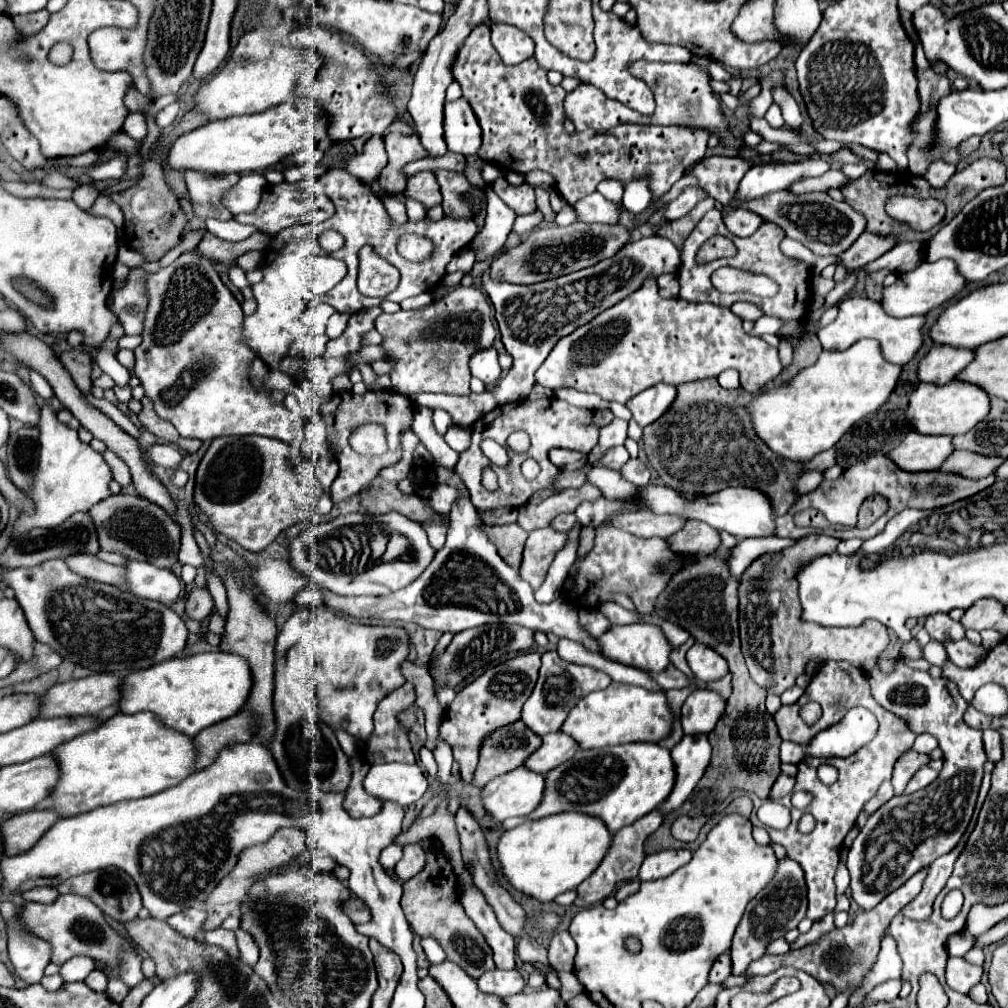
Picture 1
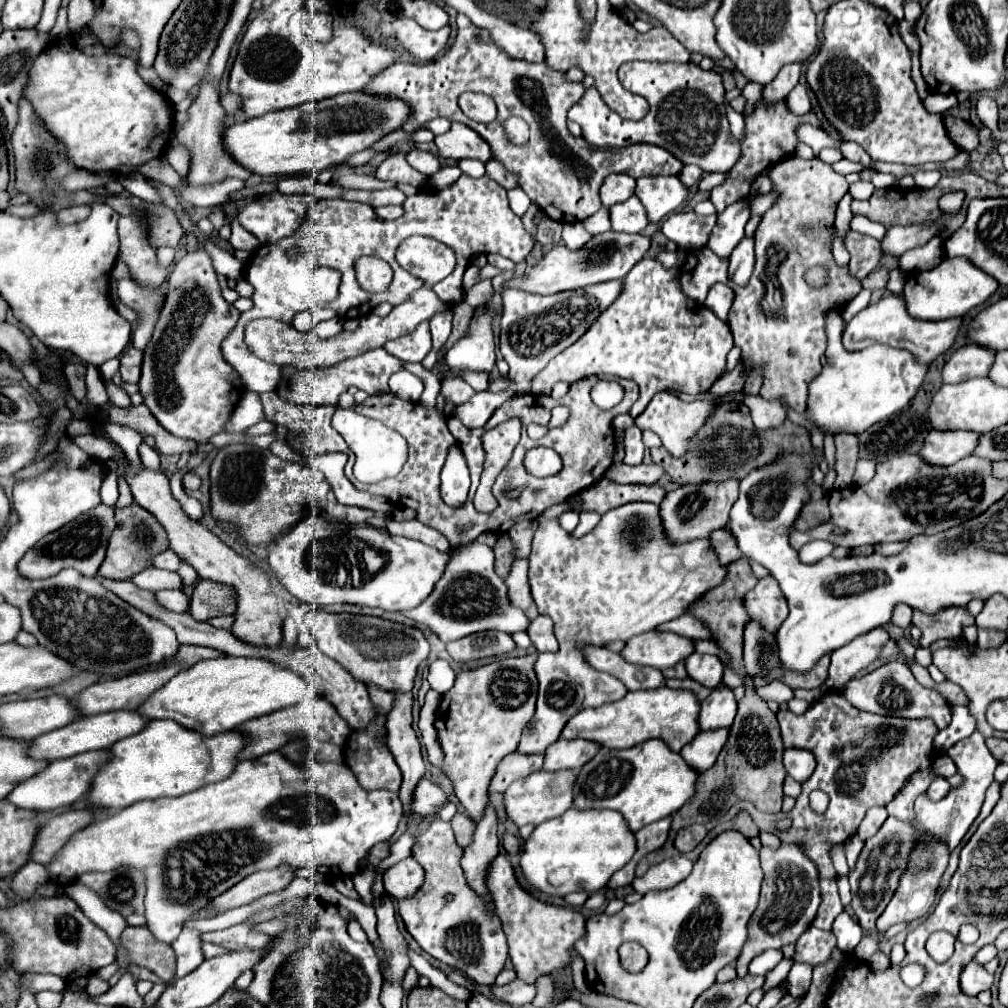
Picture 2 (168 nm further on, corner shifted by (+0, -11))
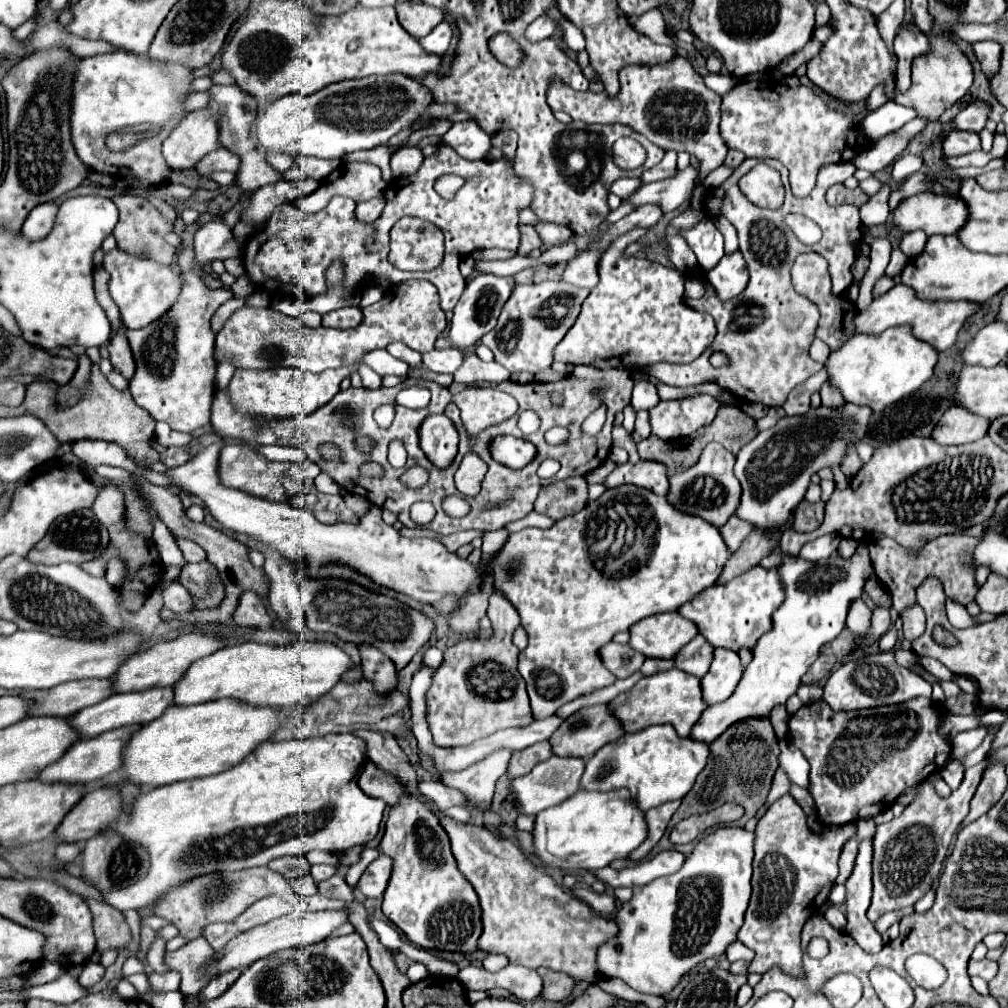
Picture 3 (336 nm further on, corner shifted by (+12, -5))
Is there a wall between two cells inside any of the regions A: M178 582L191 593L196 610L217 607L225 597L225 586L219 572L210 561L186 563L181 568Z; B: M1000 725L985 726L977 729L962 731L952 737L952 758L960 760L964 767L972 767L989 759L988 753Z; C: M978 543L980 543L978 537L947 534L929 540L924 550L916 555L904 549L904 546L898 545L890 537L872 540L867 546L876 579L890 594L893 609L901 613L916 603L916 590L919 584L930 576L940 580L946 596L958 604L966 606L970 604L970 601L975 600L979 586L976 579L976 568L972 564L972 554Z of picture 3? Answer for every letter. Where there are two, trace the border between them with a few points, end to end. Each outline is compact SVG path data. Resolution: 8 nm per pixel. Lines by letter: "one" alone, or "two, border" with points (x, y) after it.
A: one
B: two, border (986, 728), (980, 743), (959, 759)
C: one

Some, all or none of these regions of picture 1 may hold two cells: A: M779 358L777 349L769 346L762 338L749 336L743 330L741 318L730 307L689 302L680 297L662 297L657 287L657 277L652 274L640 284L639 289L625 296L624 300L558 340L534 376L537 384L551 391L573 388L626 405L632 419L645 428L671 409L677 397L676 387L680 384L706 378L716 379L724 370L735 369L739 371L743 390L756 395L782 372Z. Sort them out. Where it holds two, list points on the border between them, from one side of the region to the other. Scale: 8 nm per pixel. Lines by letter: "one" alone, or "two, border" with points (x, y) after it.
A: two, border (676, 386), (666, 382), (655, 383), (640, 391), (626, 404)

